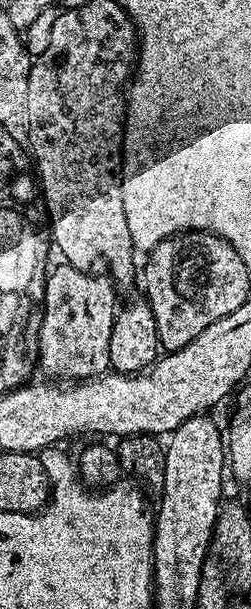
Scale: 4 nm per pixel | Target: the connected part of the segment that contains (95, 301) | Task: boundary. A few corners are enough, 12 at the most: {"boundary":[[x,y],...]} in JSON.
{"boundary":[[65,263],[44,287],[39,372],[110,367],[115,284]]}

